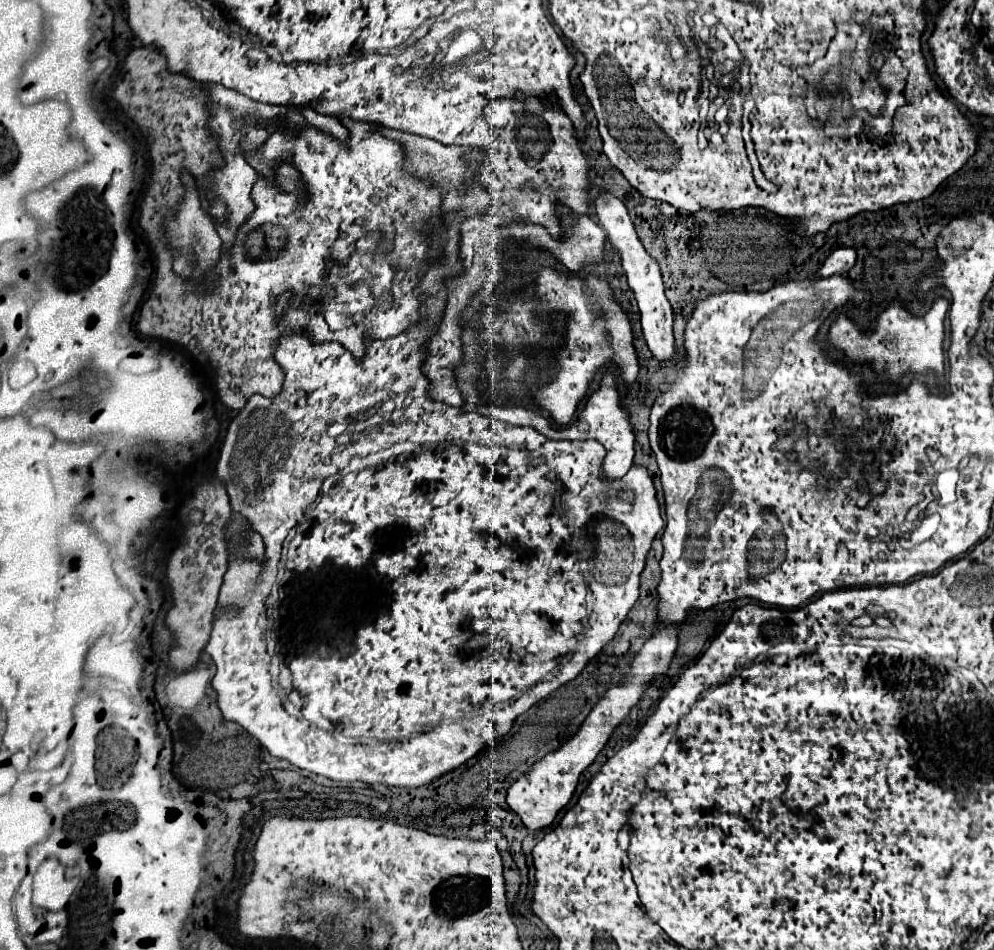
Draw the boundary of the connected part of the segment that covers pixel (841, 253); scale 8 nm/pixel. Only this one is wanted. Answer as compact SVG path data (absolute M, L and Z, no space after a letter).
M838 248L826 258L826 262L812 278L818 280L818 278L830 278L834 274L844 274L854 266L854 262L856 262L856 252L852 248Z

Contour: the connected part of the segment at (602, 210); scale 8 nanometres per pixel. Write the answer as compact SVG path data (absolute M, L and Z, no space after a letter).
M600 192L598 198L594 200L594 210L598 214L598 222L602 226L602 230L608 236L608 242L618 250L620 258L622 258L622 268L626 272L628 278L628 286L632 288L638 308L640 308L640 318L642 318L642 332L646 338L646 344L652 352L652 356L666 366L668 362L674 362L678 358L678 350L676 350L676 342L674 342L674 332L672 332L672 322L674 322L674 312L672 306L664 294L664 282L660 276L660 268L658 262L644 250L636 228L628 216L628 210L624 206L624 202L620 202L620 198L616 198L612 192Z

